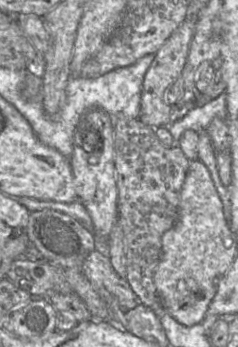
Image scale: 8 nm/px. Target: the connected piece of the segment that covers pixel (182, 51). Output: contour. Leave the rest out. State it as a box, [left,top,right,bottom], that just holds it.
[138,18,199,128]

